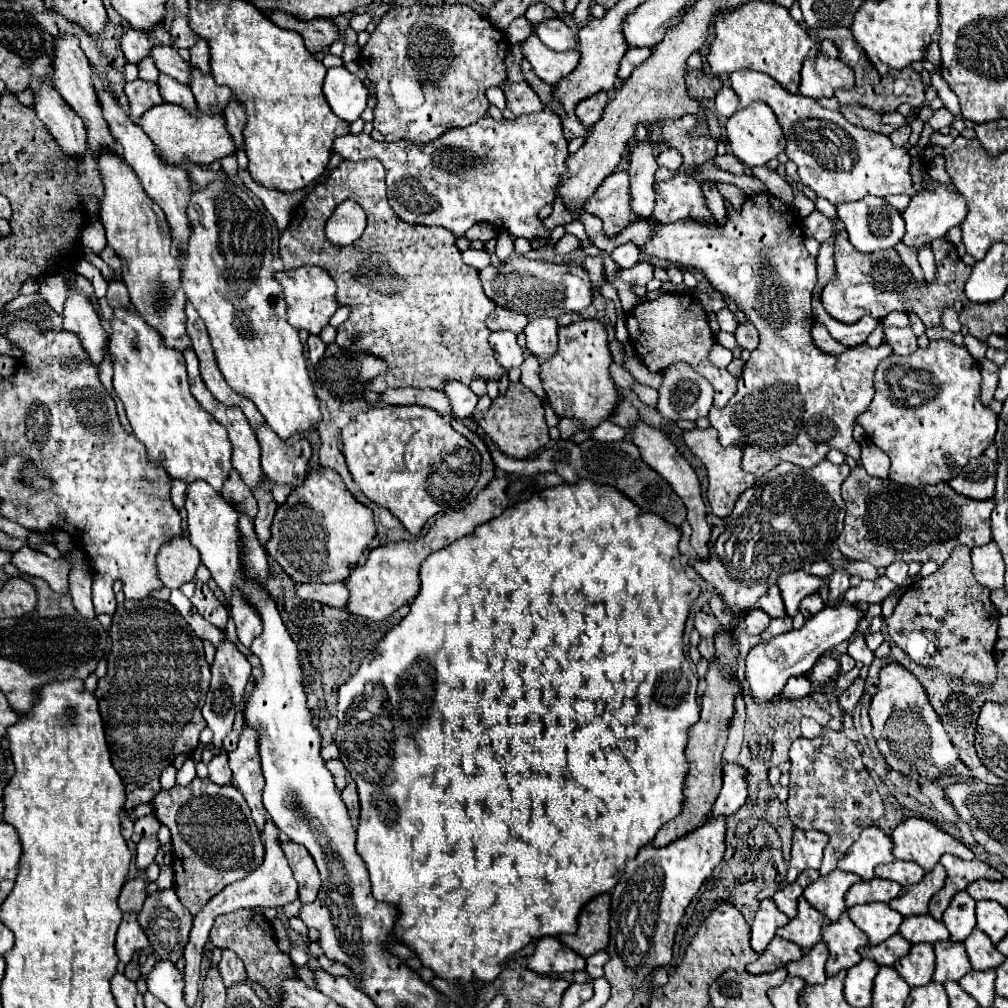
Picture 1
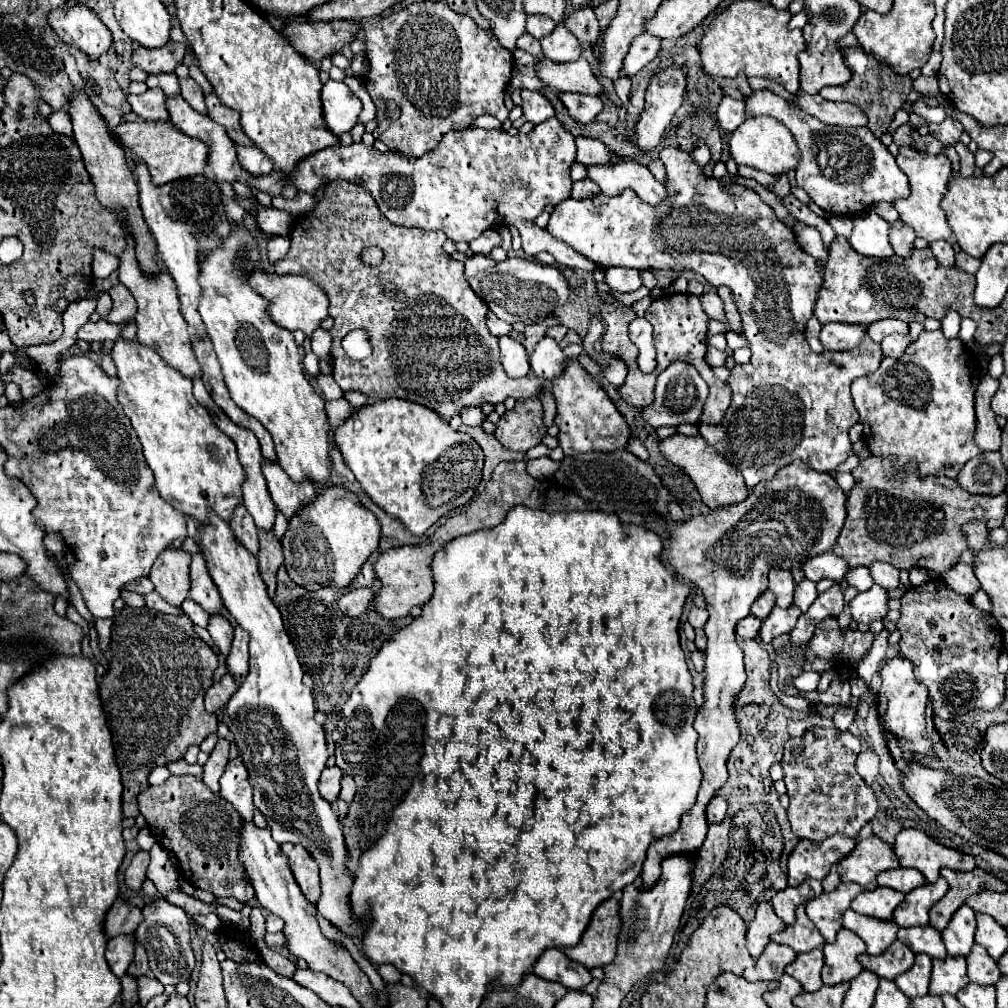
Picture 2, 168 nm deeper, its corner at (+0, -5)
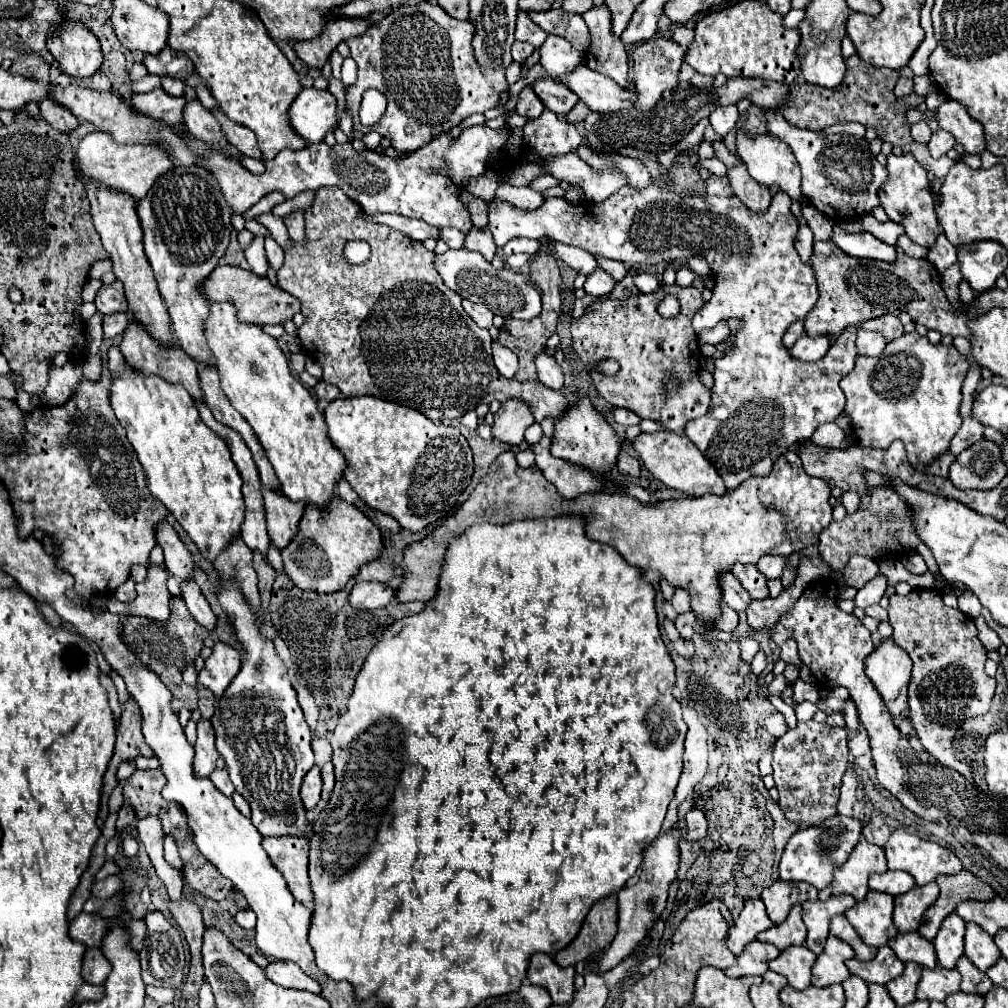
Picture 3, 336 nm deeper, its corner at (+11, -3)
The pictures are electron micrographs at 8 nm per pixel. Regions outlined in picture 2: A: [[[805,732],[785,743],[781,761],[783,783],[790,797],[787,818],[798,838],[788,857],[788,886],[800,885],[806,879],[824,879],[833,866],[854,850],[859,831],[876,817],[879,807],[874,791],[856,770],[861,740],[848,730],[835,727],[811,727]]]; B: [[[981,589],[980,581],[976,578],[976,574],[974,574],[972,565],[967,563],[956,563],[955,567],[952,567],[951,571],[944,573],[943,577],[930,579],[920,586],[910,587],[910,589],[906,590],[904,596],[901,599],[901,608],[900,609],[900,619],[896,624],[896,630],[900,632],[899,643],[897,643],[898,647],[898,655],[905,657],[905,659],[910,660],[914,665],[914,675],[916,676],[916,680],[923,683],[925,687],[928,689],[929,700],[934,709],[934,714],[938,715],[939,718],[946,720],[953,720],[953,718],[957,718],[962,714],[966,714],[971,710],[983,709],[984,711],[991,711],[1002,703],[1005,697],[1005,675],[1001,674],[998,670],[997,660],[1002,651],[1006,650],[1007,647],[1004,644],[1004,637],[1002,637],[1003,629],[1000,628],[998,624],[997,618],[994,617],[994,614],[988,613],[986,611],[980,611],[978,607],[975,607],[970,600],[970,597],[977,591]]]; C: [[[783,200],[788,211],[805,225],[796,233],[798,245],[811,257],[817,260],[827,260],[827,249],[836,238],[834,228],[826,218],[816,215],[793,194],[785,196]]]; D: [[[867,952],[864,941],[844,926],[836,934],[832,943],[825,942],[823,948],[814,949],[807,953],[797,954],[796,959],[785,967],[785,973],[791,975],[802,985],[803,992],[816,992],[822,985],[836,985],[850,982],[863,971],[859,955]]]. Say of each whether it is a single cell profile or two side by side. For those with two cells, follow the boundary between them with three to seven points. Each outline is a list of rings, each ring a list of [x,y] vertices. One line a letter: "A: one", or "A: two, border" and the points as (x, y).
A: two, border (857, 837), (836, 833), (817, 841), (807, 838), (798, 840)
B: two, border (940, 578), (959, 594), (968, 594), (970, 596)
C: two, border (805, 226), (812, 226), (820, 234), (822, 244), (826, 250)
D: two, border (823, 948), (820, 978), (824, 983)

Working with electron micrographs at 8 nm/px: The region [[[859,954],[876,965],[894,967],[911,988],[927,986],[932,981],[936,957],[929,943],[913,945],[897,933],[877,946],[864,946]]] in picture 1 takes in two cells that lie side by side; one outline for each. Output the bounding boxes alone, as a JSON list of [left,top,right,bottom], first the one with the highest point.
[[859,933,913,967],[894,944,935,988]]

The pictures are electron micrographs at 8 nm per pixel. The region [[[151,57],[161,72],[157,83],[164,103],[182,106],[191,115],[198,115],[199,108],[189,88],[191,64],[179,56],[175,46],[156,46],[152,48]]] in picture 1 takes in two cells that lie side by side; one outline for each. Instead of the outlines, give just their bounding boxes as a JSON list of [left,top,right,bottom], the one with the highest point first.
[[151,46,191,84],[157,73,199,115]]

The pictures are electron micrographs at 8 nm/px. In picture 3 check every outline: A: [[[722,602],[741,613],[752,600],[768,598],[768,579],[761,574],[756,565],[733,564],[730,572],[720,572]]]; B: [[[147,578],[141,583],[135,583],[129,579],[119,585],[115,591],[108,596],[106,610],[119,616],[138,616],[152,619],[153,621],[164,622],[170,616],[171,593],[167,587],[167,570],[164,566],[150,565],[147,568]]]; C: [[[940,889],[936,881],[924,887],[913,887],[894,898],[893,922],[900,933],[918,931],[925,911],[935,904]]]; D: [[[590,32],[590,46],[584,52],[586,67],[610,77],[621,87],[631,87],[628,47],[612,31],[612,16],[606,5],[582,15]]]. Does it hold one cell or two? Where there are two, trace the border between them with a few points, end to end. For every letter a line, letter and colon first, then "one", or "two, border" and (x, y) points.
A: two, border (730, 572), (738, 580), (740, 586), (751, 600)
B: two, border (136, 583), (135, 596), (131, 601), (122, 602), (112, 594)
C: one
D: one

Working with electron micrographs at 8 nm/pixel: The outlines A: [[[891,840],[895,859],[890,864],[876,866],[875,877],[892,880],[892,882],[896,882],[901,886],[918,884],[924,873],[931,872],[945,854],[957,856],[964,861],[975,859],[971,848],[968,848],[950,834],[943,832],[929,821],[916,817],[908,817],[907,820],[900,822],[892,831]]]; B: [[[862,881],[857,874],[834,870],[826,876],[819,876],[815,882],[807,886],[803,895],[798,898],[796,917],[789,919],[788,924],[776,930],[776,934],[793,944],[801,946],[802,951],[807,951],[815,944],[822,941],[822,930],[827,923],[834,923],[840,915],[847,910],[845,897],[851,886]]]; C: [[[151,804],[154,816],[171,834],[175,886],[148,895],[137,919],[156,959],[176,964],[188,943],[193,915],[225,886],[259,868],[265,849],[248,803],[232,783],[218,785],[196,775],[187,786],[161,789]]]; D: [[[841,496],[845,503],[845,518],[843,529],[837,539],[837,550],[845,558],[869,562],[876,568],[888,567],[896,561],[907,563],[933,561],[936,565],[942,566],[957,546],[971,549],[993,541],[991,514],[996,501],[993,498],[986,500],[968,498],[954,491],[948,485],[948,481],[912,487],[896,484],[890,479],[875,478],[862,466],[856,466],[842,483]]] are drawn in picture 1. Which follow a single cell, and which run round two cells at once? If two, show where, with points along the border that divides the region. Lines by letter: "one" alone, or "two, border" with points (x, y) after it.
A: two, border (895, 859), (914, 861), (925, 872)
B: two, border (803, 895), (816, 909), (829, 922)
C: two, border (173, 888), (179, 901), (193, 914)
D: one

